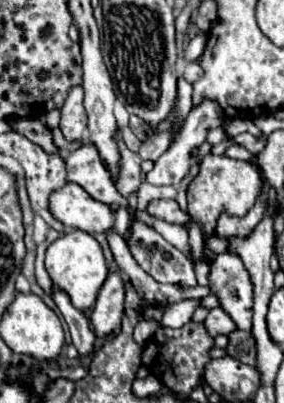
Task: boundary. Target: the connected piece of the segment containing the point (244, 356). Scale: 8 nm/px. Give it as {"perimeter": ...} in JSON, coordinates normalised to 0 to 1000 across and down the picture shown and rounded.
{"perimeter":[[[845,816],[817,821],[796,871],[803,881],[845,891],[866,906],[901,906],[901,846],[873,821],[845,821]]]}

